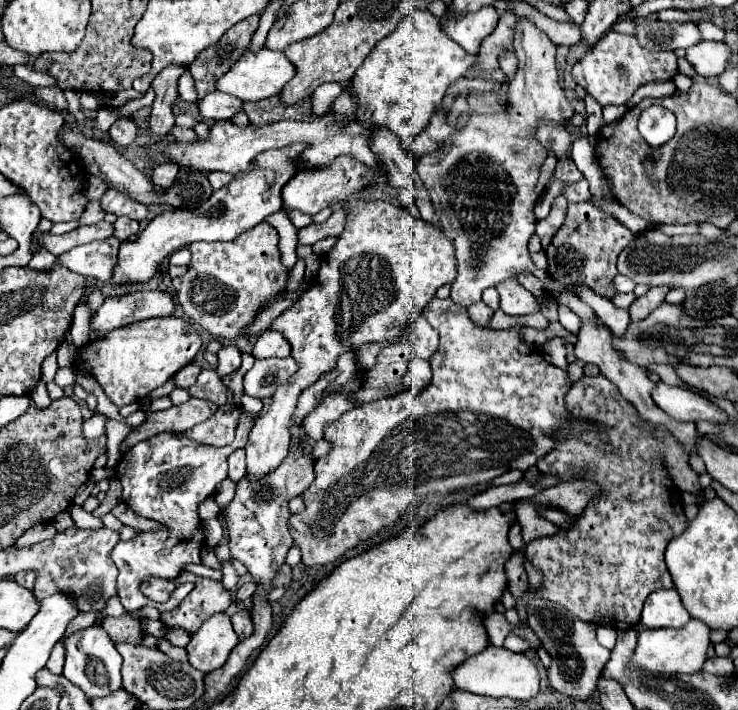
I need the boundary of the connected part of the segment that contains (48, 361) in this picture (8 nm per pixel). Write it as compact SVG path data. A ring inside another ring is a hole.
M56 351L48 355L42 363L41 367L41 380L45 383L54 380L56 371L58 370L57 354Z

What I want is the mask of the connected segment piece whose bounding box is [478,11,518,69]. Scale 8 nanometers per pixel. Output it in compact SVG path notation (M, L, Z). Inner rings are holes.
M506 11L496 29L490 33L490 37L486 37L480 45L480 53L478 53L478 65L482 65L482 69L498 69L498 59L504 51L514 51L514 25L518 23L518 17L510 11Z

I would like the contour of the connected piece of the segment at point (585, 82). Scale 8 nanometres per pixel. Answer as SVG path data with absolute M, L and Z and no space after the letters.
M616 31L606 33L584 57L574 65L572 75L576 83L592 95L600 105L622 105L626 103L632 93L650 81L670 81L678 73L678 57L672 51L666 53L648 53L640 49L632 35L620 35Z

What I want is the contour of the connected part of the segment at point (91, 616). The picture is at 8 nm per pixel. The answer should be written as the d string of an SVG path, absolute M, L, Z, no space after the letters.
M90 611L90 613L78 613L72 621L70 621L70 625L68 625L68 629L66 629L66 633L64 633L64 637L68 637L68 635L72 635L72 633L76 633L76 631L82 631L82 629L86 629L90 623L94 623L96 621L96 617L100 617L97 611Z

